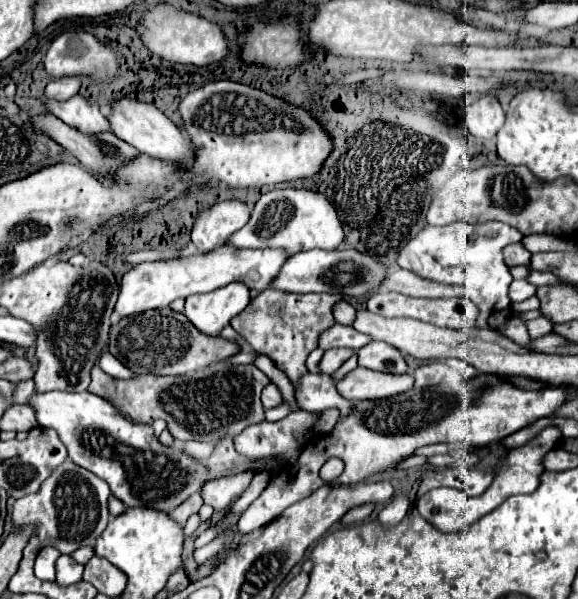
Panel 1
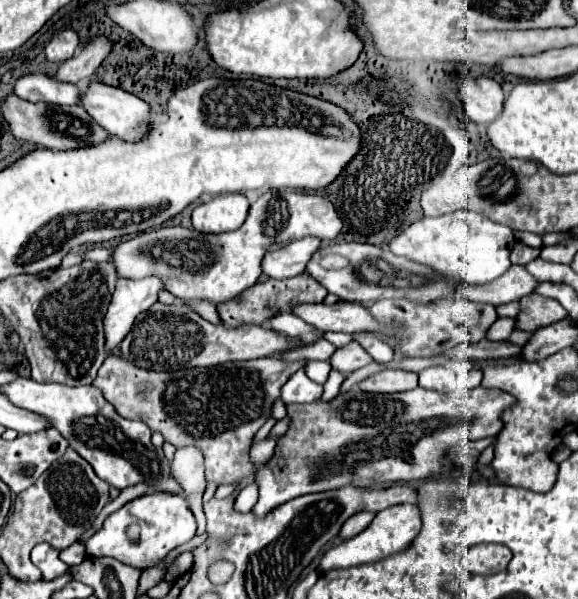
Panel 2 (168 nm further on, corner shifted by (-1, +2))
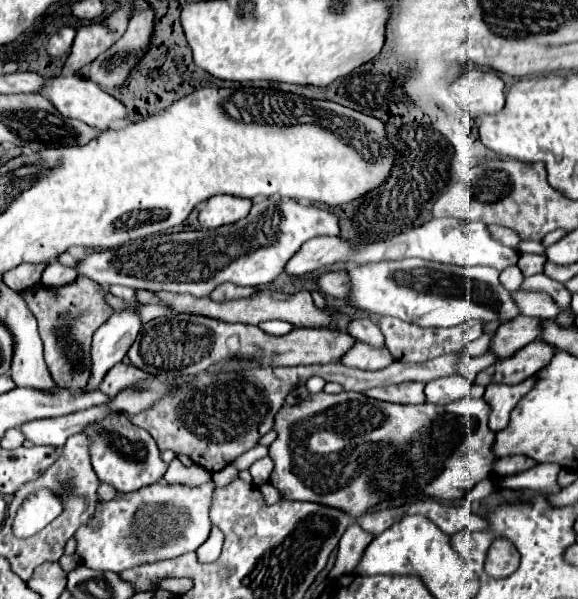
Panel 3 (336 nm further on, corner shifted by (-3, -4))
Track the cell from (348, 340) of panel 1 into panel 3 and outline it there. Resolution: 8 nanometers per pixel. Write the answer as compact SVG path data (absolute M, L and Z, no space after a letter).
M262 321L260 325L258 325L264 333L268 333L268 335L286 335L286 333L290 333L294 327L290 325L290 323L286 323L286 321Z

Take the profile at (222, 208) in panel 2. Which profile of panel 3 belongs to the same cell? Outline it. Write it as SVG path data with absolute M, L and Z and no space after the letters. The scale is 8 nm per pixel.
M214 195L204 203L198 219L204 229L214 229L244 219L250 207L252 207L250 199L242 199L234 195Z

